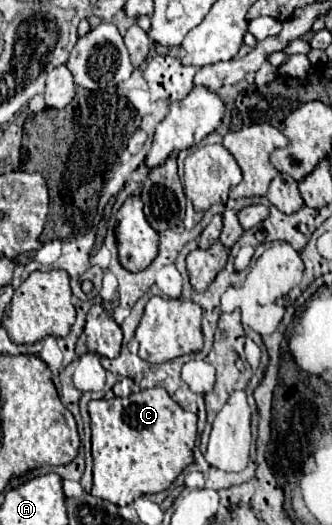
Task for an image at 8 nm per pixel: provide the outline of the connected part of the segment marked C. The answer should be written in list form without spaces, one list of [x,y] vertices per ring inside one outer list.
[[[163,387],[145,389],[127,399],[99,399],[89,403],[93,431],[93,489],[91,495],[119,507],[147,493],[167,489],[193,463],[197,415],[179,407]]]

